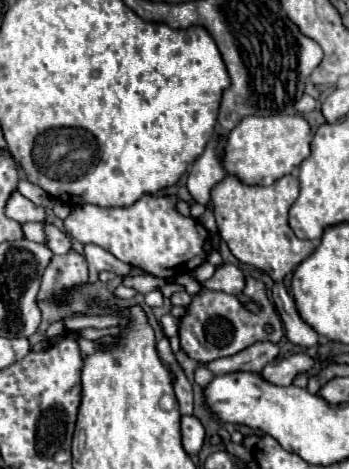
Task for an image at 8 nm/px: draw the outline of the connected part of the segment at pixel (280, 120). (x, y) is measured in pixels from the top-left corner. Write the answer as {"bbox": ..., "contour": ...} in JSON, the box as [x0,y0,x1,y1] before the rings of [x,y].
{"bbox":[220,114,312,186],"contour":[[[300,114],[246,116],[226,136],[226,146],[224,146],[220,164],[228,174],[236,176],[244,184],[270,186],[278,178],[290,174],[294,166],[300,166],[302,160],[306,160],[310,156],[310,140],[312,140],[310,126]]]}

